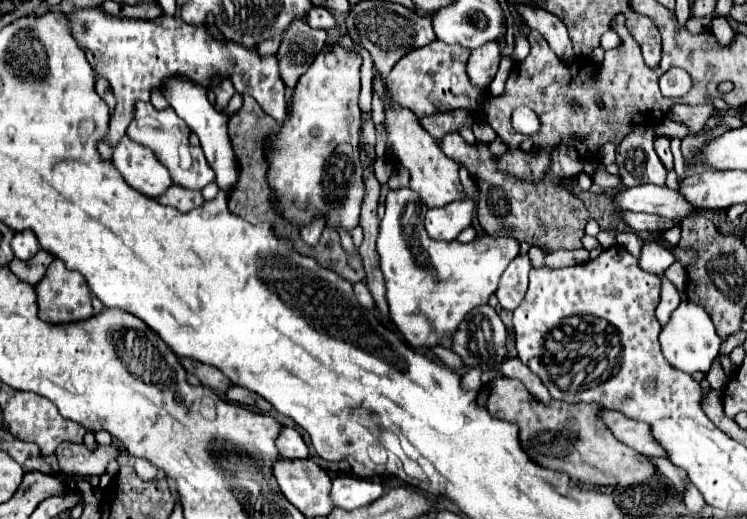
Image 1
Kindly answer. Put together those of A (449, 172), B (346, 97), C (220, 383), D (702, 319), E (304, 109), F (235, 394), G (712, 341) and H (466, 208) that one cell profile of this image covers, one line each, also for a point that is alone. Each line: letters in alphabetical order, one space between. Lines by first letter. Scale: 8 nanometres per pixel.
A
B E
C
D G
F
H

